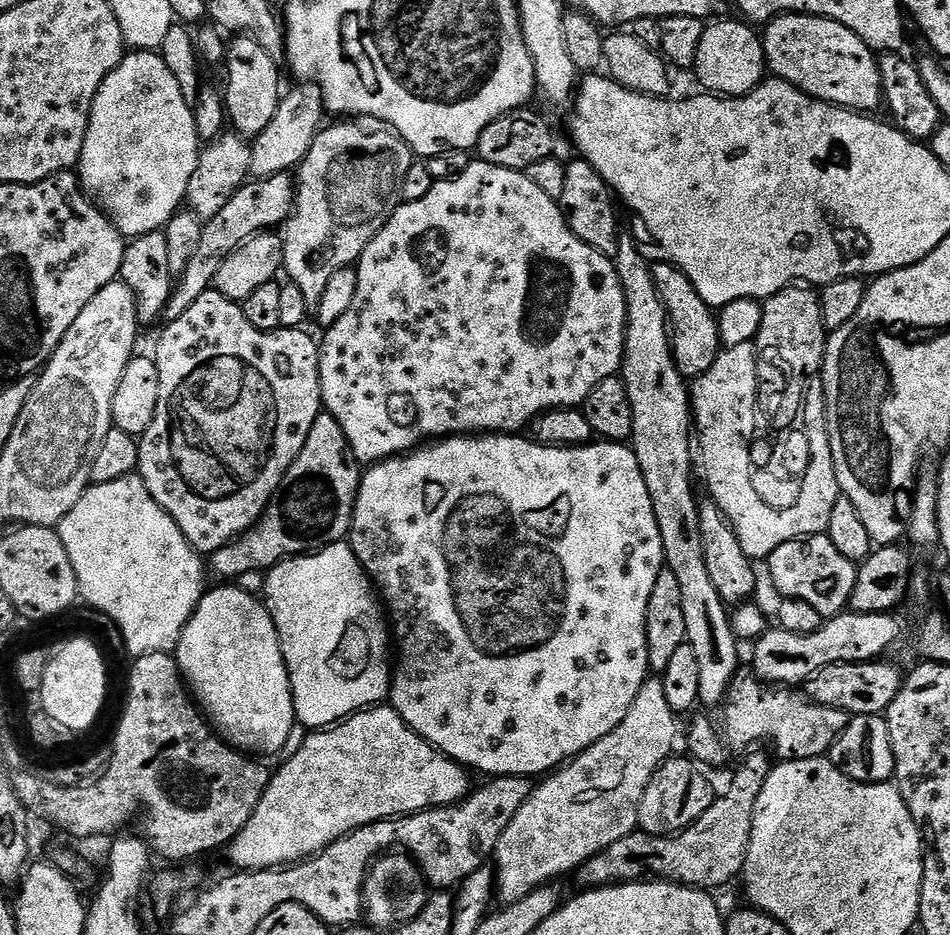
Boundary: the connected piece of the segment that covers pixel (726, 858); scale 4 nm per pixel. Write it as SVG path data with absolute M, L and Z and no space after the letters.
M752 750L747 753L748 757L740 764L740 769L732 776L732 781L728 784L728 789L725 792L721 791L717 795L716 800L710 806L710 810L706 810L706 814L702 814L702 818L698 818L689 828L683 828L680 832L670 836L651 836L642 831L631 832L626 834L626 838L618 838L618 842L614 842L614 846L610 846L606 851L599 852L594 858L590 858L580 868L577 868L574 873L574 879L581 885L579 886L584 890L591 890L599 888L601 886L607 886L610 884L630 884L633 880L646 880L649 878L655 878L657 880L671 880L673 884L684 884L688 888L703 888L705 890L716 890L712 888L720 888L723 884L728 884L732 879L739 877L744 870L744 863L748 857L748 847L750 846L750 834L752 833L752 827L754 826L754 806L758 806L758 794L762 794L762 786L766 786L766 778L772 772L774 767L774 760L767 751L756 752L760 750Z

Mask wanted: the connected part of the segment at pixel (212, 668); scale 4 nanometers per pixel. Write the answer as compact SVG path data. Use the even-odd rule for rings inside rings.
M240 586L220 587L224 588L216 588L213 592L212 589L205 591L190 622L182 630L174 649L176 664L195 703L210 721L216 735L237 752L268 758L264 756L272 756L284 747L284 750L289 747L294 736L292 728L297 727L292 687L286 662L282 658L278 630L259 595L243 587L236 588Z

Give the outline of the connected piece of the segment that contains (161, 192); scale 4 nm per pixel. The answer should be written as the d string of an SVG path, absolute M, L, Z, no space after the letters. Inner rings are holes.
M132 50L123 62L102 82L94 98L86 142L82 146L78 175L85 192L112 219L112 224L125 238L159 232L185 203L190 174L200 157L202 141L194 126L193 105L186 102L178 78L170 74L159 51Z

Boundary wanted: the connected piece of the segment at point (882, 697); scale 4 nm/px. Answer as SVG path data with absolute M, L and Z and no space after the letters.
M868 660L865 664L851 664L850 662L834 662L833 664L827 664L822 666L822 670L814 670L814 674L810 674L810 678L806 678L802 685L802 691L809 700L813 700L816 704L821 704L822 706L834 706L835 708L840 708L842 711L847 712L849 717L853 716L878 716L887 713L890 702L894 702L894 698L898 694L900 685L902 683L902 672L899 672L892 664L880 664L884 662L877 662L876 660Z

